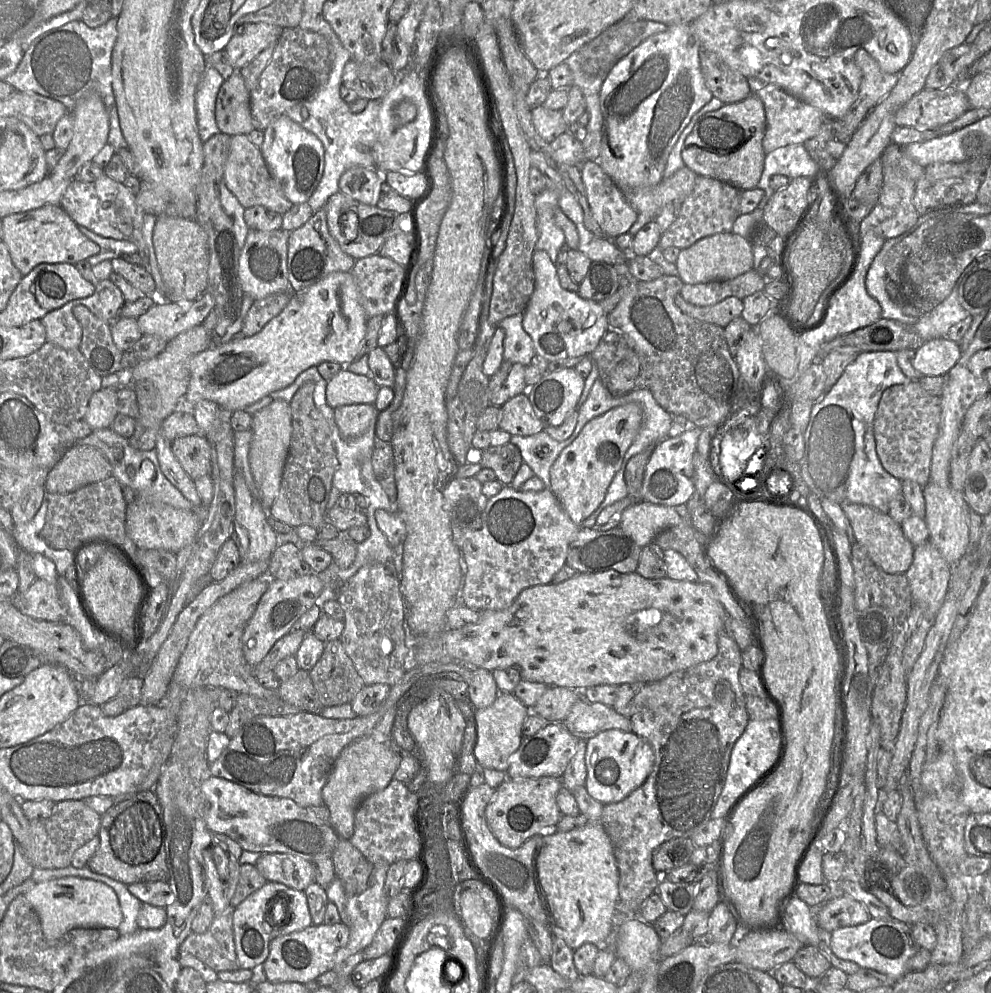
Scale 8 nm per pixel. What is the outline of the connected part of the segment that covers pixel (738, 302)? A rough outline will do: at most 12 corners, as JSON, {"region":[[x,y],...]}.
{"region":[[679,294],[683,313],[723,328],[742,316],[743,300],[727,297],[710,306],[696,306]]}

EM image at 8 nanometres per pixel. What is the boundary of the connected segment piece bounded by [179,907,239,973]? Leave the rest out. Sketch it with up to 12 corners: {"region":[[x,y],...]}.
{"region":[[232,910],[205,933],[191,933],[179,954],[216,973],[238,970]]}

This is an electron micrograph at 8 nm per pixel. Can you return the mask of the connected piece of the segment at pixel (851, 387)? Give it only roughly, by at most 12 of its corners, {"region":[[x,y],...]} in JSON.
{"region":[[863,352],[815,402],[801,472],[820,499],[888,513],[883,392],[911,380]]}

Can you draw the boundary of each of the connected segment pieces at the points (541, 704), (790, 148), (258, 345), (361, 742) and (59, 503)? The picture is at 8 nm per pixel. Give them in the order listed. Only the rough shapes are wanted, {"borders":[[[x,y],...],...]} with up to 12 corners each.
{"borders":[[[549,686],[531,709],[547,722],[563,722],[580,695]],[[802,143],[779,147],[766,154],[757,188],[765,192],[758,208],[775,192],[772,175],[790,179],[822,174]],[[351,272],[294,292],[260,332],[190,360],[175,410],[245,410],[356,359]],[[356,739],[322,790],[340,839],[361,802],[385,789],[400,758],[394,744]],[[110,476],[46,492],[50,547],[124,542],[127,503]]]}

